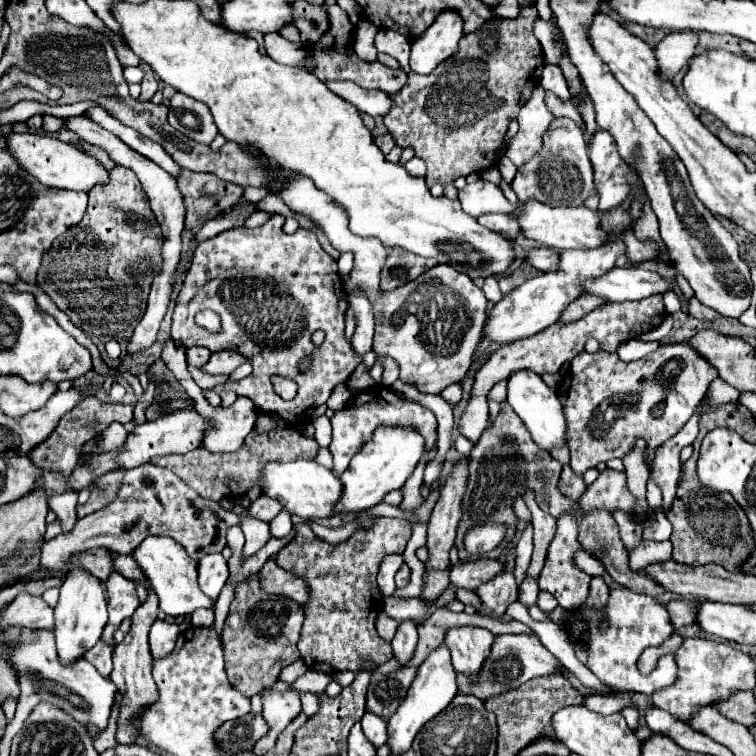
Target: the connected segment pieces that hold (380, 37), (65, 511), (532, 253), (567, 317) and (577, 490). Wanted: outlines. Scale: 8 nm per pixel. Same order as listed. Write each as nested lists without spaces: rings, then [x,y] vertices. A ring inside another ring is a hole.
[[[380,29],[376,35],[376,49],[382,53],[392,55],[394,59],[400,61],[402,69],[408,69],[408,57],[410,57],[410,41],[398,31],[390,29]]]
[[[62,491],[60,495],[50,495],[48,497],[48,507],[50,511],[56,513],[62,531],[70,531],[76,523],[76,503],[78,503],[78,493],[76,491]]]
[[[534,247],[526,251],[524,263],[532,265],[538,271],[556,271],[556,263],[560,263],[560,253],[548,247]]]
[[[584,293],[584,295],[580,295],[580,299],[576,299],[576,301],[572,301],[566,309],[564,309],[564,315],[560,317],[560,321],[564,321],[564,323],[570,323],[570,321],[576,321],[576,319],[580,319],[580,317],[584,317],[586,313],[590,313],[592,309],[596,309],[600,303],[604,303],[606,299],[602,299],[602,297],[596,297],[596,295],[588,295],[588,293]]]
[[[564,465],[562,475],[560,475],[560,483],[558,483],[558,487],[560,487],[560,493],[564,493],[568,499],[576,501],[576,499],[584,493],[586,483],[584,483],[584,477],[582,477],[582,475],[574,473],[568,465]]]

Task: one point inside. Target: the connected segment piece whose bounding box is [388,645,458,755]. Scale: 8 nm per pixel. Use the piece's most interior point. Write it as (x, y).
(434, 687)

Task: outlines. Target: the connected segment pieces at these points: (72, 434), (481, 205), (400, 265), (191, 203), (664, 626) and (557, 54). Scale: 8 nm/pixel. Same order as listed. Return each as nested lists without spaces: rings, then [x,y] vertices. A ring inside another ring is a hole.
[[[86,397],[80,405],[76,405],[72,411],[64,413],[60,423],[56,425],[56,431],[52,431],[52,435],[44,441],[38,443],[30,453],[28,459],[32,459],[34,465],[52,471],[52,473],[60,473],[66,479],[70,477],[70,473],[76,469],[78,461],[80,461],[80,447],[84,447],[84,443],[88,443],[96,433],[102,433],[112,421],[120,421],[120,423],[128,423],[132,419],[132,405],[120,405],[120,403],[104,403],[96,397]]]
[[[482,177],[478,181],[466,185],[462,191],[458,191],[458,199],[462,203],[462,209],[478,219],[478,215],[490,215],[490,213],[512,213],[518,211],[520,205],[512,205],[502,189]]]
[[[392,247],[388,253],[388,261],[382,269],[382,289],[394,291],[396,287],[402,287],[408,283],[408,279],[420,277],[424,271],[432,267],[432,259],[424,259],[420,255],[408,253],[400,247]]]
[[[184,171],[176,179],[186,207],[186,227],[200,227],[214,219],[218,213],[228,211],[238,197],[242,197],[242,187],[222,181],[212,173]]]
[[[626,587],[616,589],[610,593],[610,601],[606,605],[606,615],[608,615],[608,629],[604,633],[598,633],[596,629],[596,619],[592,619],[590,623],[586,623],[580,617],[580,611],[572,611],[572,617],[568,619],[568,623],[564,625],[568,631],[572,631],[572,635],[578,641],[584,641],[588,645],[590,657],[586,667],[606,685],[610,687],[614,693],[622,693],[622,691],[640,691],[644,695],[652,695],[658,689],[664,689],[668,685],[674,683],[676,679],[676,663],[672,655],[662,655],[658,659],[656,669],[650,675],[640,675],[636,669],[636,661],[640,657],[640,653],[646,647],[656,647],[660,645],[666,637],[670,637],[672,633],[672,625],[668,619],[668,611],[664,609],[664,605],[660,605],[654,597],[648,595],[640,595],[634,591],[628,591]]]
[[[538,19],[536,25],[534,25],[534,35],[542,43],[546,63],[558,65],[564,59],[564,55],[566,55],[566,43],[564,43],[562,31],[558,31],[556,23]]]

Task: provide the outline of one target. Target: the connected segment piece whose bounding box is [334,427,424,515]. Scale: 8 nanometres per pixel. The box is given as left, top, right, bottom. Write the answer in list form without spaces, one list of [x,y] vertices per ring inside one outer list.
[[[378,427],[374,437],[352,459],[342,475],[342,495],[334,505],[336,515],[358,513],[380,503],[388,491],[400,489],[424,453],[424,439],[412,427]]]

